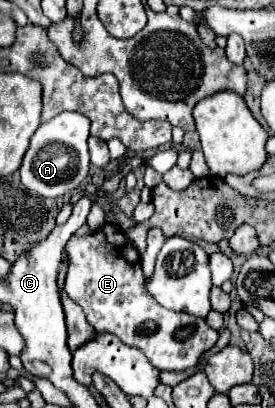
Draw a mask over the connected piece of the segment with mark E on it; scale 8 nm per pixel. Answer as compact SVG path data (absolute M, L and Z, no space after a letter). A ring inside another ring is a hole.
M103 224L101 228L97 228L95 232L87 234L87 236L71 236L71 240L65 246L65 260L67 260L67 274L65 274L63 290L73 302L77 302L83 308L87 322L95 328L95 332L97 334L103 334L103 332L115 334L123 344L143 350L155 368L159 368L159 370L191 368L191 366L195 366L199 354L203 354L207 348L215 346L219 332L209 328L203 318L167 310L161 304L157 304L153 300L153 296L149 296L149 292L145 292L145 278L143 278L143 270L141 270L139 252L127 240L123 230L117 228L115 224Z

